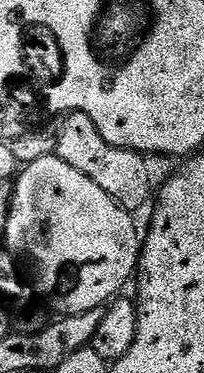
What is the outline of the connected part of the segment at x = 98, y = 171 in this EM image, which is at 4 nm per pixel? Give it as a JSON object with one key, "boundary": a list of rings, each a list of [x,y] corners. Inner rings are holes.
{"boundary":[[[72,111],[61,120],[56,154],[59,159],[72,165],[72,169],[80,169],[84,177],[92,177],[92,181],[96,181],[96,185],[100,185],[108,197],[112,197],[127,211],[137,212],[137,207],[151,202],[152,188],[148,181],[146,155],[104,141],[104,137],[100,137],[100,129],[92,125],[92,117],[88,117],[88,113]]]}

